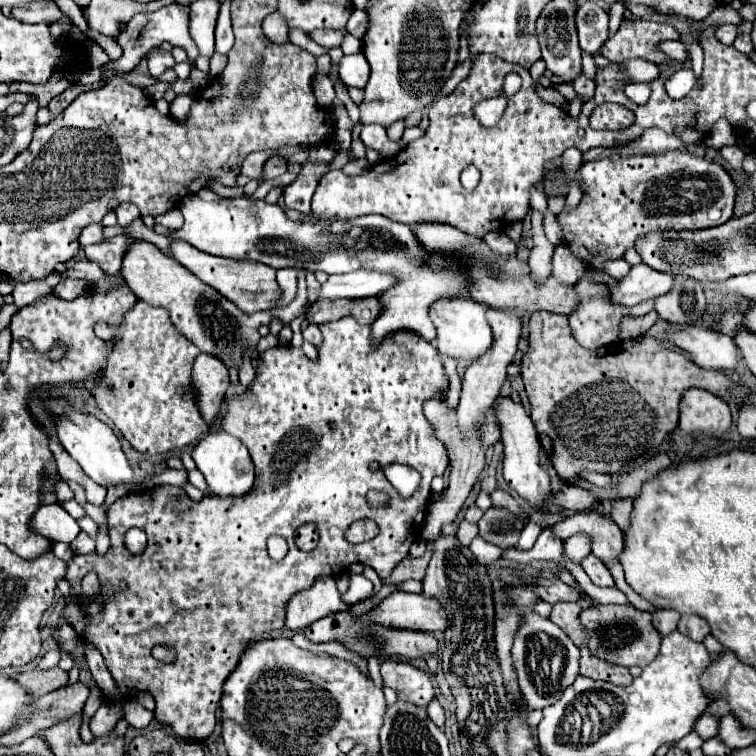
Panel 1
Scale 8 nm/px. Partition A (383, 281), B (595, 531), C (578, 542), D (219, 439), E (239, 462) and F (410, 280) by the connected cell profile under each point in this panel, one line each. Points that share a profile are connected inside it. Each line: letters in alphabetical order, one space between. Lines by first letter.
A
B
C
D E
F

